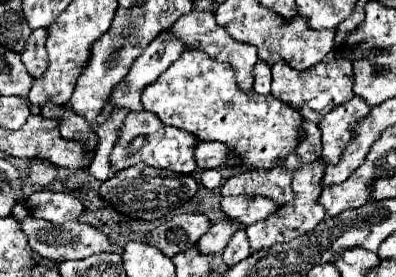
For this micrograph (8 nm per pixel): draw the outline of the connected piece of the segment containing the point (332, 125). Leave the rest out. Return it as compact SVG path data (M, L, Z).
M353 96L349 104L341 104L341 108L333 108L321 122L322 158L337 164L343 148L351 142L349 126L357 120L363 120L371 108L361 100L361 96Z

